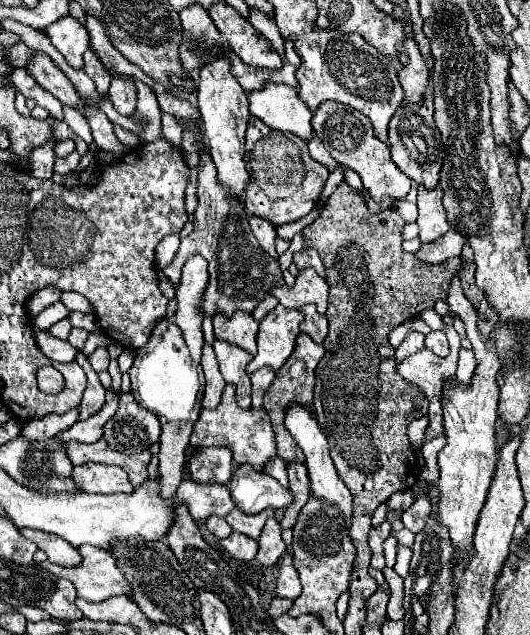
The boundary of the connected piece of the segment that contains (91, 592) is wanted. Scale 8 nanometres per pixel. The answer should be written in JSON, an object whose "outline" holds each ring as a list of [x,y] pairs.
{"outline":[[[83,544],[79,546],[79,554],[83,562],[75,568],[61,568],[51,562],[41,562],[37,566],[69,580],[77,588],[77,596],[89,602],[101,602],[117,594],[129,594],[129,584],[121,570],[115,566],[111,552]]]}

